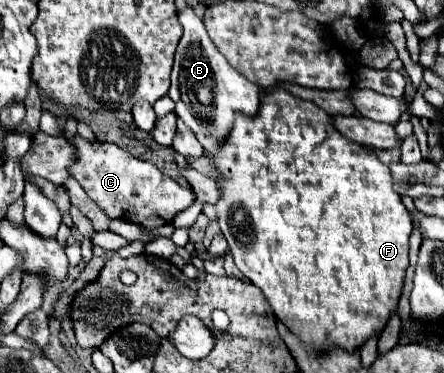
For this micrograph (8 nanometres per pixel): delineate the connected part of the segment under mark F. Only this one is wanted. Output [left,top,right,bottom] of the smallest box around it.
[209,91,411,353]

